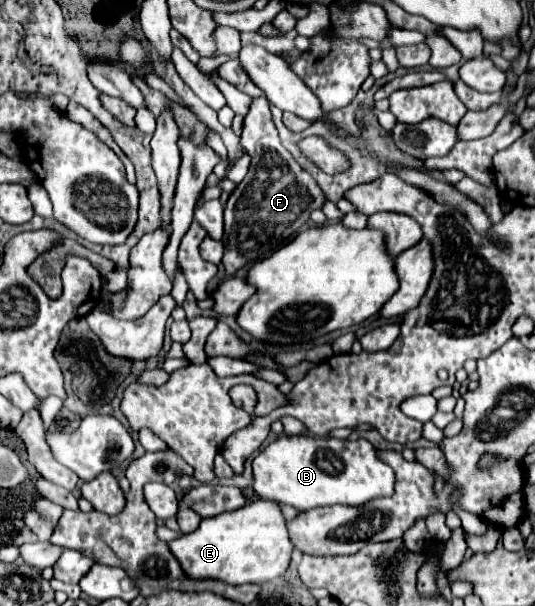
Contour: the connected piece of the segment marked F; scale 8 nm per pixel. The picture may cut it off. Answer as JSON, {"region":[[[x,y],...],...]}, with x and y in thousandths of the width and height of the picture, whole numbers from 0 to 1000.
{"region":[[[473,162],[473,175],[458,191],[450,241],[473,261],[473,267],[454,300],[443,304],[421,337],[417,439],[424,446],[424,459],[447,442],[480,432],[536,403],[544,389],[555,386],[578,363],[578,353],[604,343],[611,333],[596,304],[525,241],[518,211],[507,198],[503,168],[495,162]]]}

